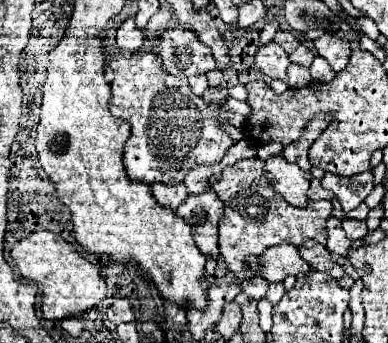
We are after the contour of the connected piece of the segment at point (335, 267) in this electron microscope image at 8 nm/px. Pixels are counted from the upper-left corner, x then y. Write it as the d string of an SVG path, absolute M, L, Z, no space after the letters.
M307 240L307 242L303 242L303 244L299 246L299 254L301 254L301 258L303 258L305 262L309 262L309 266L311 266L313 270L329 272L333 278L341 278L341 276L345 276L343 268L331 258L329 250L327 250L323 244L315 242L315 240Z

